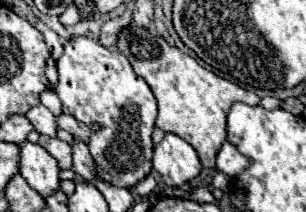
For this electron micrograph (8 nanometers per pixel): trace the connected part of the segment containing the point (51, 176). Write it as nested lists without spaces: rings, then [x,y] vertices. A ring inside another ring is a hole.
[[[24,142],[20,146],[20,176],[42,196],[48,196],[58,190],[58,172],[56,160],[40,146]]]

